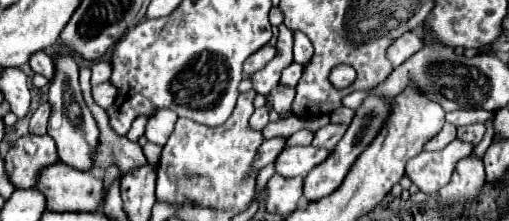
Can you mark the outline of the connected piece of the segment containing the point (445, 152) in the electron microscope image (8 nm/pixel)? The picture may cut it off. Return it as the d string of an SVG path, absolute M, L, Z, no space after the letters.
M454 139L440 151L434 151L434 153L422 151L420 155L416 155L406 163L406 177L414 185L418 185L420 191L424 191L426 195L438 193L450 181L456 163L462 157L470 155L472 149L474 145Z

